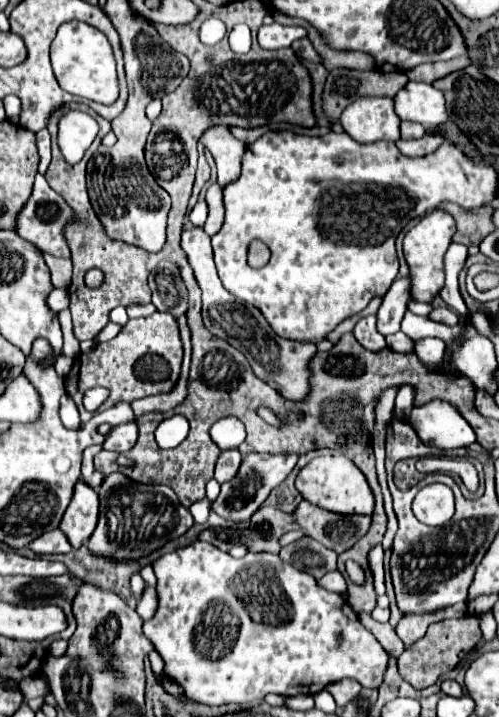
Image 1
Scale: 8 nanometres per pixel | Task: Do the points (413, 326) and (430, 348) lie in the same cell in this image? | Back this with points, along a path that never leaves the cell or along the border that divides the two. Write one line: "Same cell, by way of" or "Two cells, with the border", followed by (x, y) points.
Two cells, with the border (415, 342), (426, 338), (439, 338), (446, 343), (446, 346), (448, 348)

